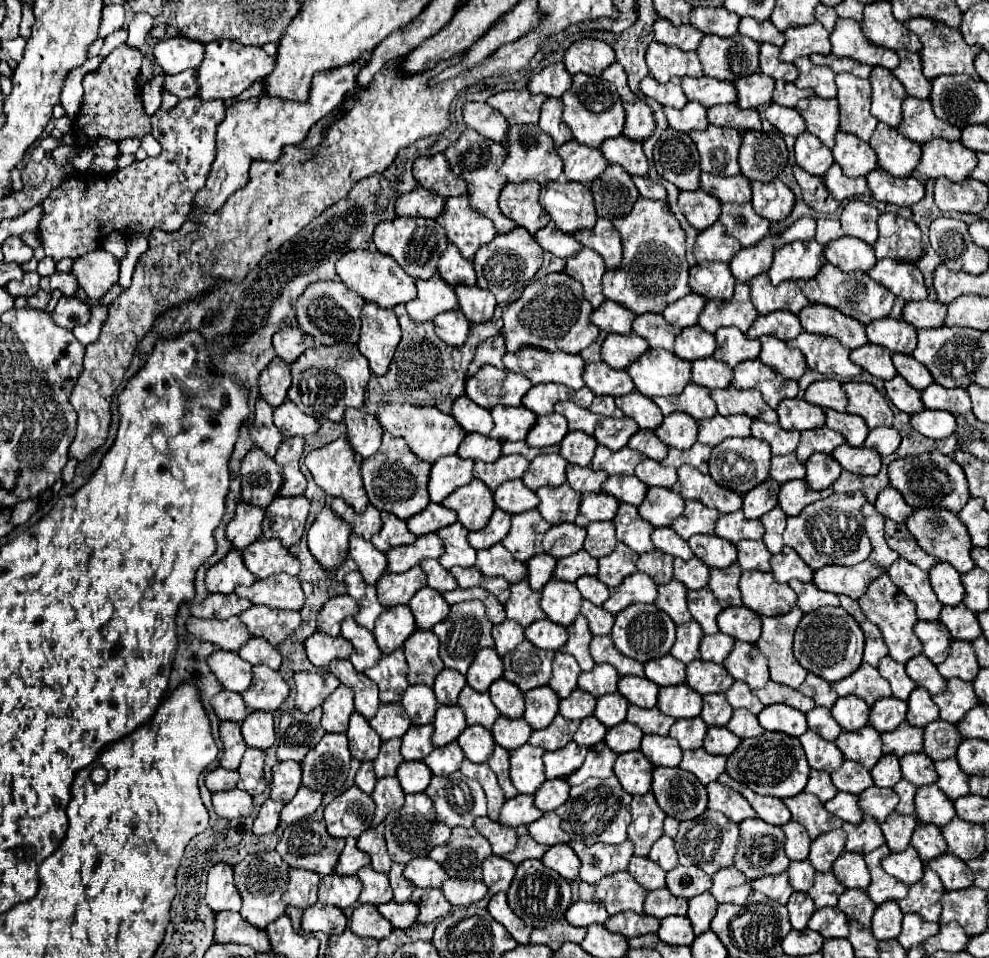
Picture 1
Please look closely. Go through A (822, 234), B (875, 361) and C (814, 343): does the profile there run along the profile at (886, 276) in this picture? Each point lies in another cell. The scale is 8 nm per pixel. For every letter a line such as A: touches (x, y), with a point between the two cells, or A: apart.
A: apart
B: apart
C: apart

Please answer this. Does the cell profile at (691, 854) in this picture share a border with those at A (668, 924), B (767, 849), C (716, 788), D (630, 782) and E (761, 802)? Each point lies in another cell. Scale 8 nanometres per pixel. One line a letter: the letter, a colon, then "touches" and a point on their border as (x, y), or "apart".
A: apart
B: touches (736, 844)
C: touches (724, 815)
D: apart
E: apart

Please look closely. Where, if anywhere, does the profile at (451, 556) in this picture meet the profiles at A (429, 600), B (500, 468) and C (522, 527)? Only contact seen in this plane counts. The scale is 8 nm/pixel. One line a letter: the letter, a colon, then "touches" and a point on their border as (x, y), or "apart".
A: apart
B: apart
C: apart

